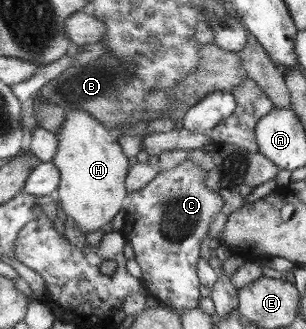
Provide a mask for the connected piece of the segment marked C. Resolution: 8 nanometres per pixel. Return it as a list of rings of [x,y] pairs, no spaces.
[[[189,156],[180,165],[157,172],[148,184],[128,194],[124,223],[119,230],[132,247],[145,290],[174,311],[188,311],[198,304],[198,248],[208,224],[224,205],[222,197],[206,187],[205,178],[206,171],[199,161]]]

